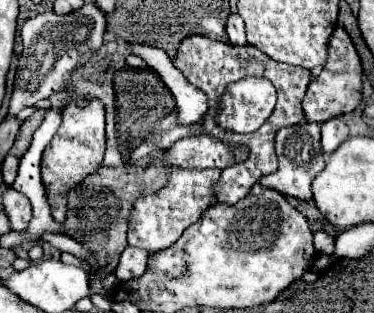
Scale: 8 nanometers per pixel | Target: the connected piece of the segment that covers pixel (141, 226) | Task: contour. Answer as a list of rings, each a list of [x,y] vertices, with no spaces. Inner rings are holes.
[[[169,165],[167,171],[169,179],[165,187],[153,195],[141,195],[135,201],[129,217],[129,245],[141,247],[149,253],[171,247],[183,235],[183,231],[211,207],[211,203],[215,201],[213,185],[221,177],[219,169],[183,169],[177,165]]]

